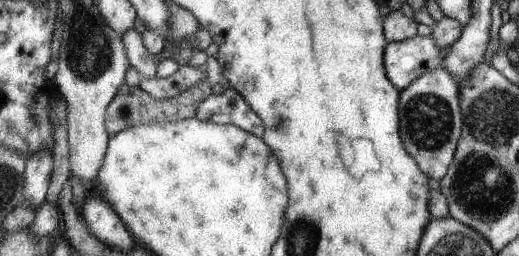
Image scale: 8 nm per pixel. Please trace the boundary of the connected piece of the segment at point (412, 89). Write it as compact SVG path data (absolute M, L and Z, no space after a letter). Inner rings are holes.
M441 66L419 75L400 92L400 136L406 151L425 175L440 179L449 170L465 118L460 108L458 84Z

